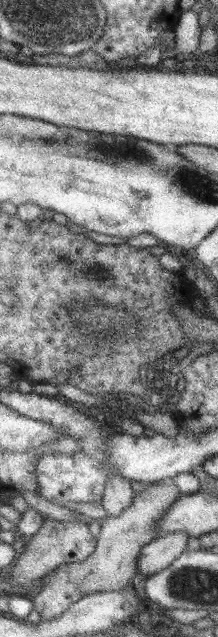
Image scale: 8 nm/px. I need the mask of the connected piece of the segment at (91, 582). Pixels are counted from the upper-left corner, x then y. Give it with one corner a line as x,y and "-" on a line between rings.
171,480
151,482
143,492
133,496
131,505
121,514
103,517
93,552
85,560
60,564
55,570
50,570
38,579
39,592
30,601
40,620
57,618
82,596
95,592
119,591
123,588
125,582
137,573
136,558
140,548
155,538
156,520
165,511
169,511
169,506
173,506
180,496

